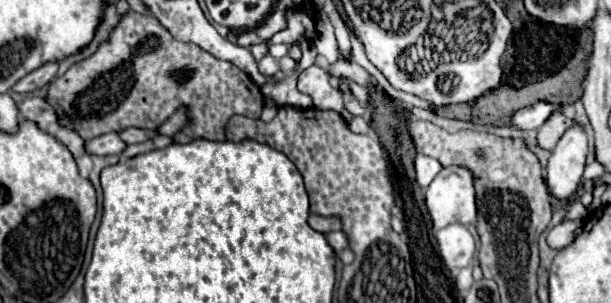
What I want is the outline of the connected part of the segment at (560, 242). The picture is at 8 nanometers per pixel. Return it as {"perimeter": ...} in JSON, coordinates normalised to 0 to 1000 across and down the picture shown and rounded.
{"perimeter":[[[926,729],[926,736],[917,736],[910,743],[894,795],[897,795],[897,815],[900,822],[923,822],[930,802],[936,802],[943,789],[943,776],[953,762],[953,729]]]}

